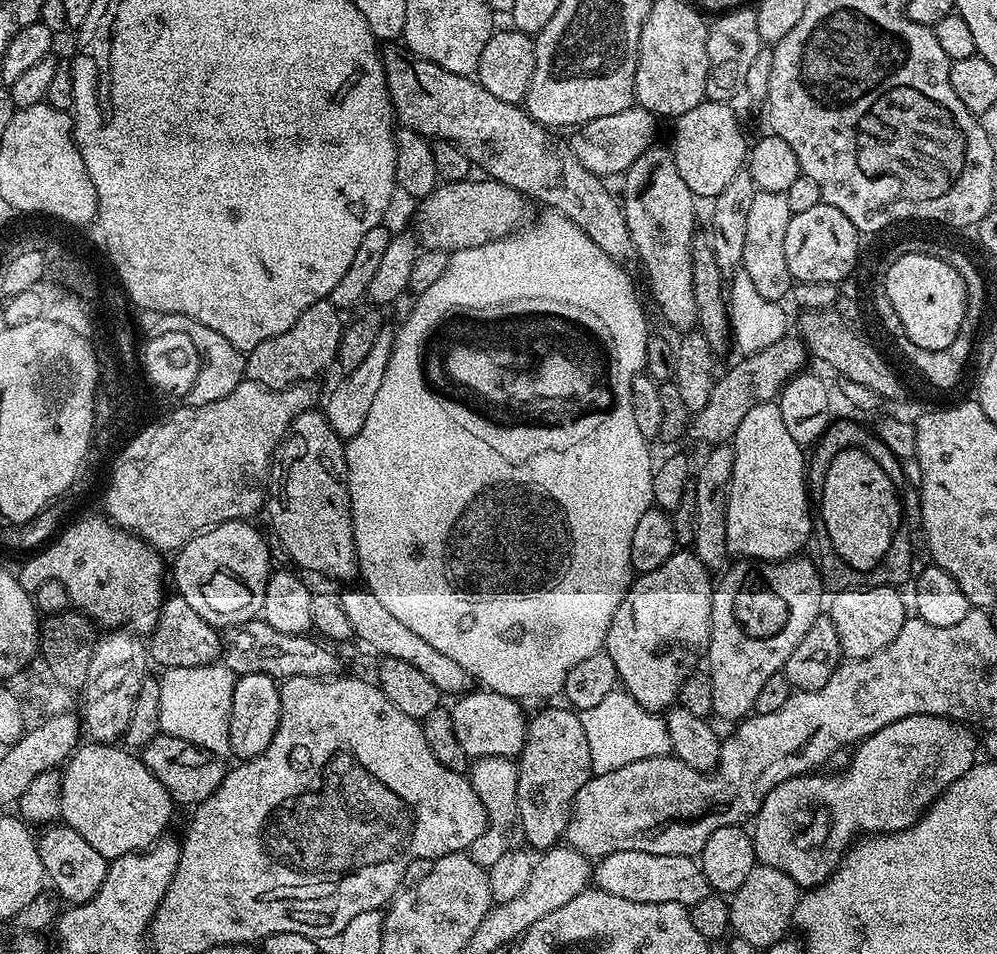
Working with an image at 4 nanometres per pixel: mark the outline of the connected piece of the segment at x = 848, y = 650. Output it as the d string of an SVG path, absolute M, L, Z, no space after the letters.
M892 586L878 588L851 588L845 592L837 592L831 597L830 615L834 622L834 630L838 632L841 653L849 660L870 658L870 654L878 654L894 638L898 638L898 630L902 630L906 613L904 600L897 589Z

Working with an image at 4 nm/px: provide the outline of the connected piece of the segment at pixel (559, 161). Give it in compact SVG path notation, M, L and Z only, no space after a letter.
M388 42L383 45L382 59L384 73L388 79L388 93L392 99L392 110L395 119L401 125L418 134L445 140L458 146L468 155L477 169L481 168L483 175L490 180L497 180L514 190L518 190L525 198L532 196L541 200L549 209L561 212L574 226L578 226L595 244L602 246L609 258L619 262L636 260L636 247L630 238L630 230L626 226L624 209L621 201L612 197L605 181L595 176L586 166L578 162L567 143L559 144L553 133L544 125L529 116L519 103L511 104L499 98L494 98L479 80L472 76L459 76L453 72L442 70L442 66L430 63L426 58L409 52L400 42Z

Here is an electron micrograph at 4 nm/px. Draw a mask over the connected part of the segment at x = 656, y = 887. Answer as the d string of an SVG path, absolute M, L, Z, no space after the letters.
M618 850L618 854L606 854L595 861L591 883L614 898L627 898L629 902L678 902L691 906L710 895L706 874L691 856L674 854L642 854L642 850Z

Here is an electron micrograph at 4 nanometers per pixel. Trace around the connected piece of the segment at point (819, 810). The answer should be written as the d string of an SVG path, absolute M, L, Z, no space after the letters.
M944 716L902 718L859 741L845 772L836 772L833 776L805 774L774 786L774 790L766 794L750 828L757 861L782 870L782 874L790 874L804 890L824 883L857 838L865 834L901 832L917 824L928 807L978 763L975 734L969 725Z

